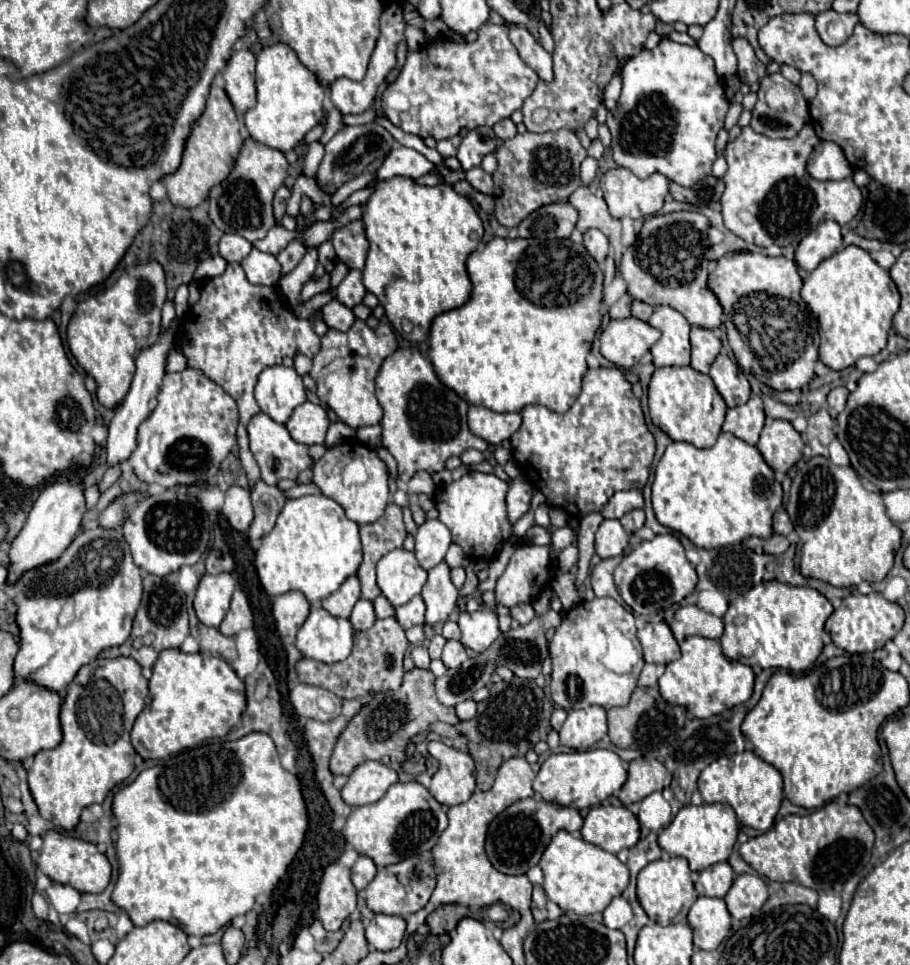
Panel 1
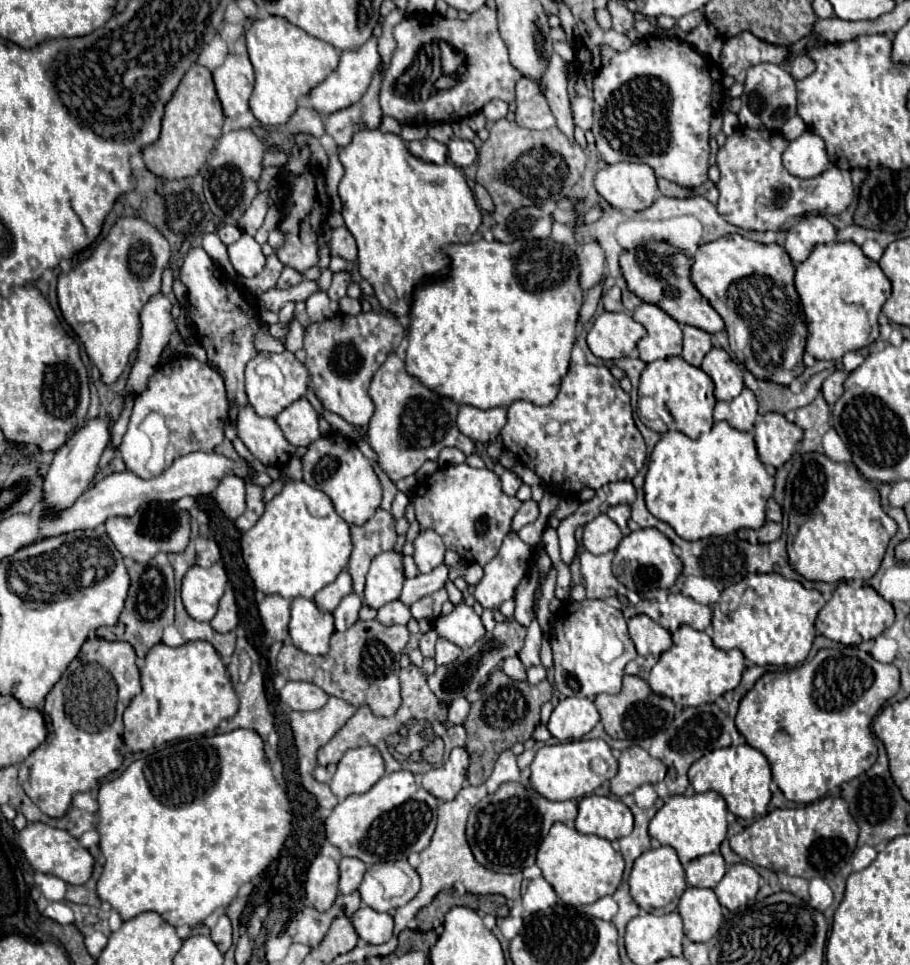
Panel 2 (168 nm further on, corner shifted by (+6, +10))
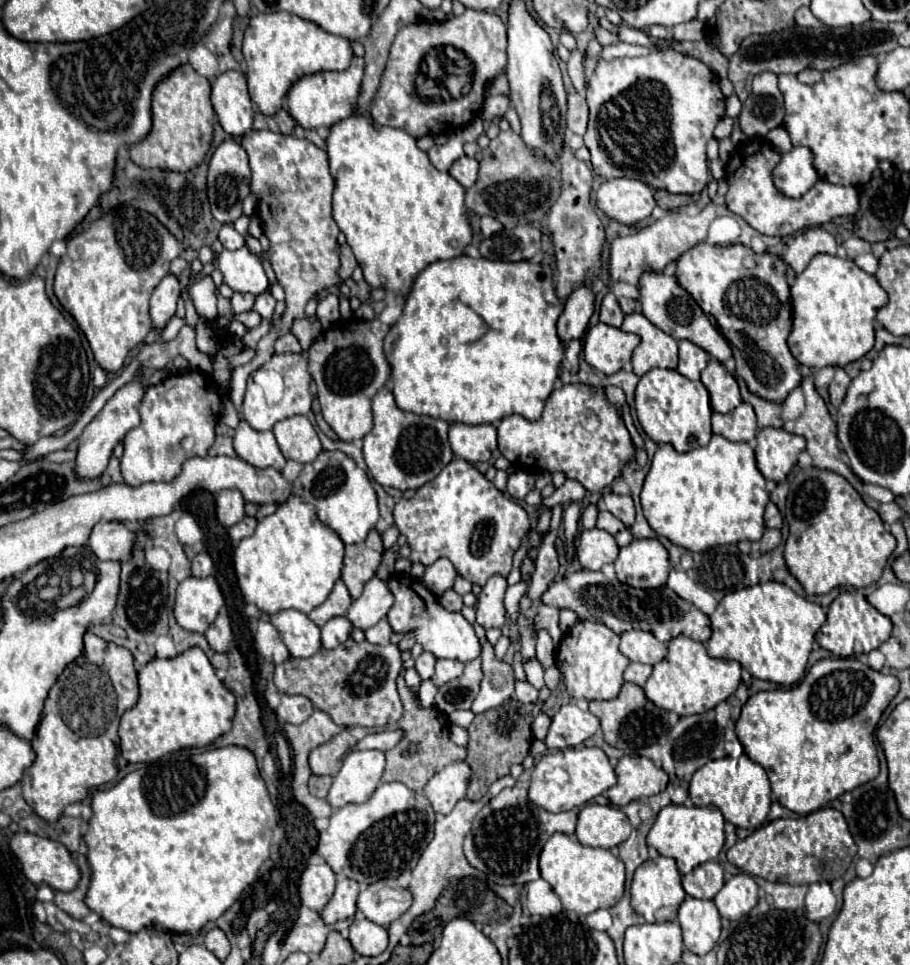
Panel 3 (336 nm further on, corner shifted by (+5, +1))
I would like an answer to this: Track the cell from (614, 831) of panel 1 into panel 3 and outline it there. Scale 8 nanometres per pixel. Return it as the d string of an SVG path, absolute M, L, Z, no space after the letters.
M586 804L580 808L576 838L584 846L614 848L630 834L630 822L620 808Z

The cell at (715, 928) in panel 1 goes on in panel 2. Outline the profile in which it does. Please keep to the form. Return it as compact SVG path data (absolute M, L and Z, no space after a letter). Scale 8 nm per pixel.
M687 887L679 901L679 915L683 919L685 935L691 941L709 941L721 927L723 913L713 889Z

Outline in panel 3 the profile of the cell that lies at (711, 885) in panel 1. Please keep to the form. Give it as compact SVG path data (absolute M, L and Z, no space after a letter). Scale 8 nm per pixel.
M704 862L690 874L684 874L682 884L686 894L694 898L714 898L724 886L724 870L718 862Z

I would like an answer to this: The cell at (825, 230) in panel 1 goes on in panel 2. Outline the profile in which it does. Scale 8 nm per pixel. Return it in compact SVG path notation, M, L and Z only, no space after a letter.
M805 215L795 227L787 231L785 251L793 263L801 263L809 257L811 249L819 243L835 243L837 229L823 215Z

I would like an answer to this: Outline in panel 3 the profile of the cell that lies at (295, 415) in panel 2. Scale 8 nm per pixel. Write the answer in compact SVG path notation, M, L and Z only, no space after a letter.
M290 416L272 428L282 454L300 464L314 462L322 450L318 434L306 416Z

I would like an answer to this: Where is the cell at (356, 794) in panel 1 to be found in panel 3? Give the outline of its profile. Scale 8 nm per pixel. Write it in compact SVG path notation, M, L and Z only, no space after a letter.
M354 750L346 756L340 772L334 776L328 792L328 802L334 810L346 804L362 804L372 798L384 772L384 752L380 750Z

